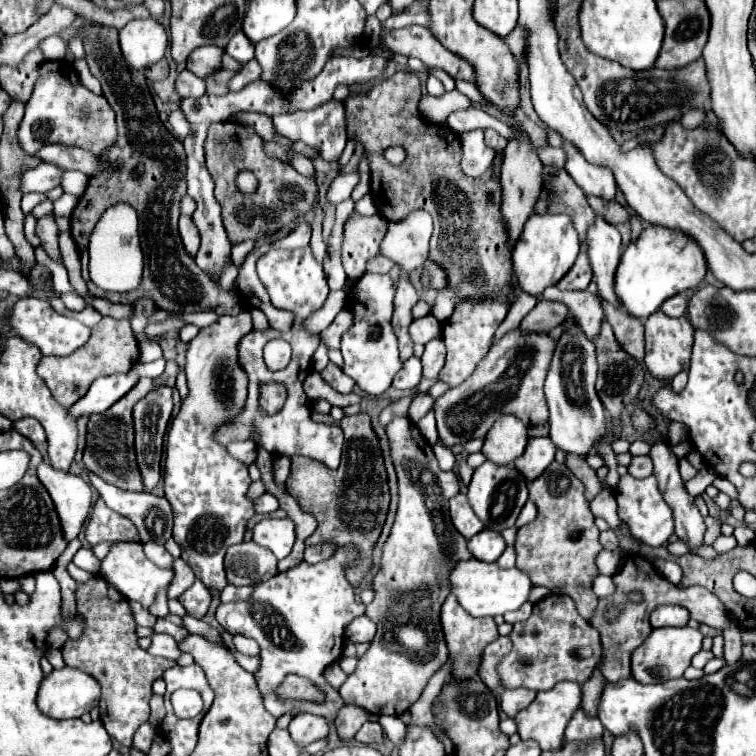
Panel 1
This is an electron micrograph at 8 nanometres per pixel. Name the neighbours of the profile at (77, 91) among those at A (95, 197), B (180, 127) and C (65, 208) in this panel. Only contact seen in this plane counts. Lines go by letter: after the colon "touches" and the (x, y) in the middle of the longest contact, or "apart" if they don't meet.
A: touches (115, 123)
B: apart
C: apart

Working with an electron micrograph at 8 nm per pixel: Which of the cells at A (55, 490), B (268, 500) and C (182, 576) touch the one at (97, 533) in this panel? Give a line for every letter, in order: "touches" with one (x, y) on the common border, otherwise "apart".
A: touches (90, 512)
B: apart
C: apart

